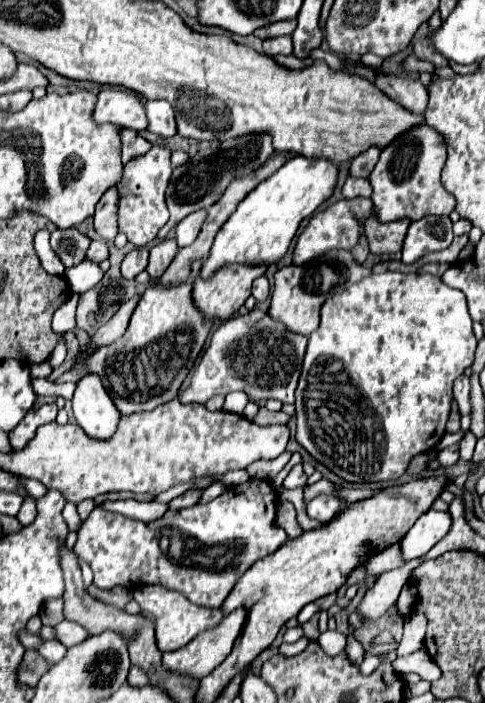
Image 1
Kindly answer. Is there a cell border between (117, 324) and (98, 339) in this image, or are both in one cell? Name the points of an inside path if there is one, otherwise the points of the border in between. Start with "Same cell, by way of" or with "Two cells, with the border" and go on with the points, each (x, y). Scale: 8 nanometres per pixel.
Same cell, by way of (108, 334)

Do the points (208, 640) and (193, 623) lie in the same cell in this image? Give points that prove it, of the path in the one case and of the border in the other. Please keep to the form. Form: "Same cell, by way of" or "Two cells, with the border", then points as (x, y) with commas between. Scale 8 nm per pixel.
Two cells, with the border (162, 653), (182, 649), (203, 631), (217, 627), (224, 619), (224, 616)

